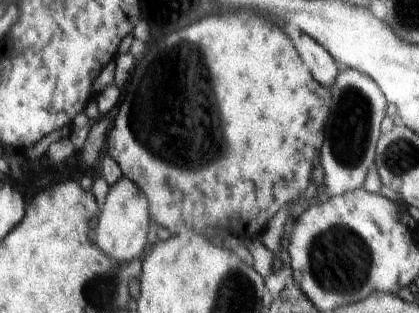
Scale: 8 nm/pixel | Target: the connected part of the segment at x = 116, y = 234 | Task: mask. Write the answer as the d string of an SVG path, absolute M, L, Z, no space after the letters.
M123 176L118 182L109 186L104 212L100 212L100 222L96 228L96 240L100 240L100 248L116 260L140 259L150 248L146 239L150 218L147 196L137 184Z

